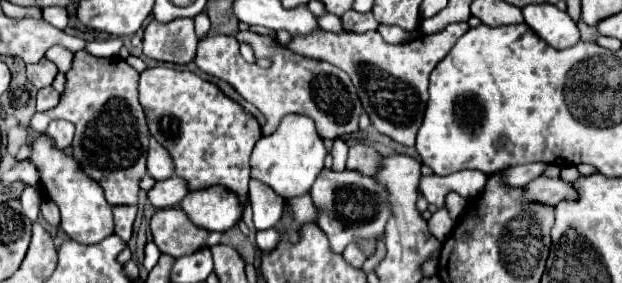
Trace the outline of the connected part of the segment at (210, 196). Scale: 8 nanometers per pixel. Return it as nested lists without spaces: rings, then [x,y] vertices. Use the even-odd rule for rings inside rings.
[[[210,186],[204,190],[190,192],[180,208],[188,214],[194,226],[208,232],[226,232],[240,220],[240,204],[236,194],[222,186]]]

